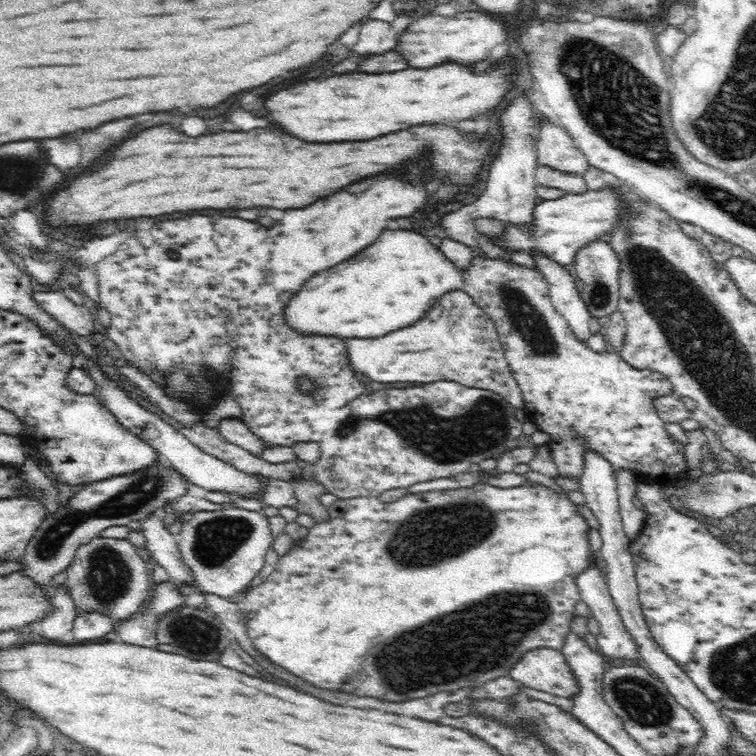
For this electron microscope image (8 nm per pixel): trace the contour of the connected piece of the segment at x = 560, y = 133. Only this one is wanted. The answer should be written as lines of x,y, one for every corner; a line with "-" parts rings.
558,122
542,123
535,133
536,156
539,164
566,174
583,176
591,164
578,150
566,129
558,128

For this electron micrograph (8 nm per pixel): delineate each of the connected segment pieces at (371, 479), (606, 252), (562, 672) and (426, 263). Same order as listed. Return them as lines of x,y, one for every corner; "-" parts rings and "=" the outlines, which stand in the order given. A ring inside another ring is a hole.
448,380
428,382
428,384
422,384
422,386
416,386
416,388
405,387
404,390
400,390
400,388
388,388
388,390
378,390
378,392
372,392
372,394
368,394
368,396
355,397
354,400
350,400
348,404
343,405
340,410
336,410
336,414
333,414
334,420
336,420
336,422
346,422
346,424
344,424
344,426
340,426
338,430
328,430
328,432
324,432
324,440
321,440
319,444
321,449
321,458
318,462
308,464
302,460
295,460
286,463
271,464
265,462
260,456
253,455
252,453
240,448
240,446
228,442
228,440
224,439
224,437
220,435
218,429
206,427
206,425
202,425
201,422
191,425
190,427
183,426
180,422
174,420
174,418
171,418
163,412
158,406
154,406
149,399
147,400
147,398
142,397
142,394
138,399
138,403
142,404
144,409
150,411
151,413
155,413
158,417
160,417
160,419
163,419
166,423
172,425
176,431
183,434
188,440
190,440
190,442
193,442
196,447
200,448
204,453
210,453
210,456
217,457
242,472
260,473
262,477
274,477
278,478
280,481
316,481
316,483
322,484
326,487
326,491
334,496
337,496
338,499
354,498
354,496
375,496
378,498
379,495
382,495
387,491
397,490
400,488
408,489
414,484
442,478
457,477
458,475
463,474
471,474
473,469
476,469
476,467
478,467
481,462
484,462
484,460
496,460
499,458
500,454
504,454
504,452
512,449
512,446
510,446
510,440
512,440
512,438
505,438
504,436
506,436
506,430
510,428
510,426
506,426
506,424
510,424
512,420
516,420
516,408
506,401
504,397
500,396
500,394
490,390
470,388
466,385
450,382
-
342,428
344,428
344,430
352,430
352,432
350,432
350,434
346,434
346,436
342,436
=
601,238
588,243
575,254
574,262
571,263
569,268
575,278
582,280
580,297
584,299
591,316
606,318
606,316
618,311
620,262
615,251
=
551,648
524,652
522,658
510,666
508,674
521,686
543,690
560,698
572,698
580,690
566,657
=
384,230
372,246
348,260
339,261
336,268
310,276
290,298
288,306
284,308
284,316
292,329
304,334
320,334
323,338
384,336
403,325
414,324
430,308
430,304
434,304
434,300
438,300
443,293
462,289
463,284
463,270
443,256
428,238
406,230

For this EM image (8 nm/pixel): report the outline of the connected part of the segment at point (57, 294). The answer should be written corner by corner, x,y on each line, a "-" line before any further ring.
62,290
34,292
34,300
50,316
68,330
80,336
88,336
94,330
92,314
83,304
77,304
66,297

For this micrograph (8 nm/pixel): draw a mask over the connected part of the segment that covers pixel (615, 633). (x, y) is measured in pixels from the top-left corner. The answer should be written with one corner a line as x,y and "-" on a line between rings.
594,565
588,566
582,572
576,573
572,582
579,589
579,596
582,597
582,601
586,603
599,622
600,633
595,635
596,642
600,647
598,652
610,656
610,658
632,660
632,662
637,663
639,659
638,651
635,650
635,644
631,642
630,635
627,634
626,630
623,630
622,622
619,622
618,609
614,606
614,599
610,598
610,590
607,588
604,573

